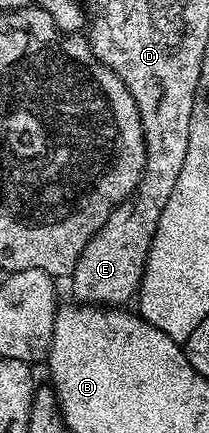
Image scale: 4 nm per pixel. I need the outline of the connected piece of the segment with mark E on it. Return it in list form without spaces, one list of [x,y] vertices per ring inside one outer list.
[[[137,105],[141,116],[141,126],[145,136],[145,174],[137,190],[122,203],[113,208],[113,213],[103,223],[103,227],[90,239],[79,263],[73,268],[71,282],[73,293],[78,302],[98,307],[121,307],[124,301],[138,296],[141,281],[145,278],[145,262],[149,260],[149,249],[153,246],[153,236],[157,234],[159,215],[163,215],[163,207],[167,207],[167,199],[171,199],[171,191],[175,191],[175,179],[179,179],[179,170],[183,167],[183,159],[187,155],[187,138],[191,132],[193,112],[189,105]]]

